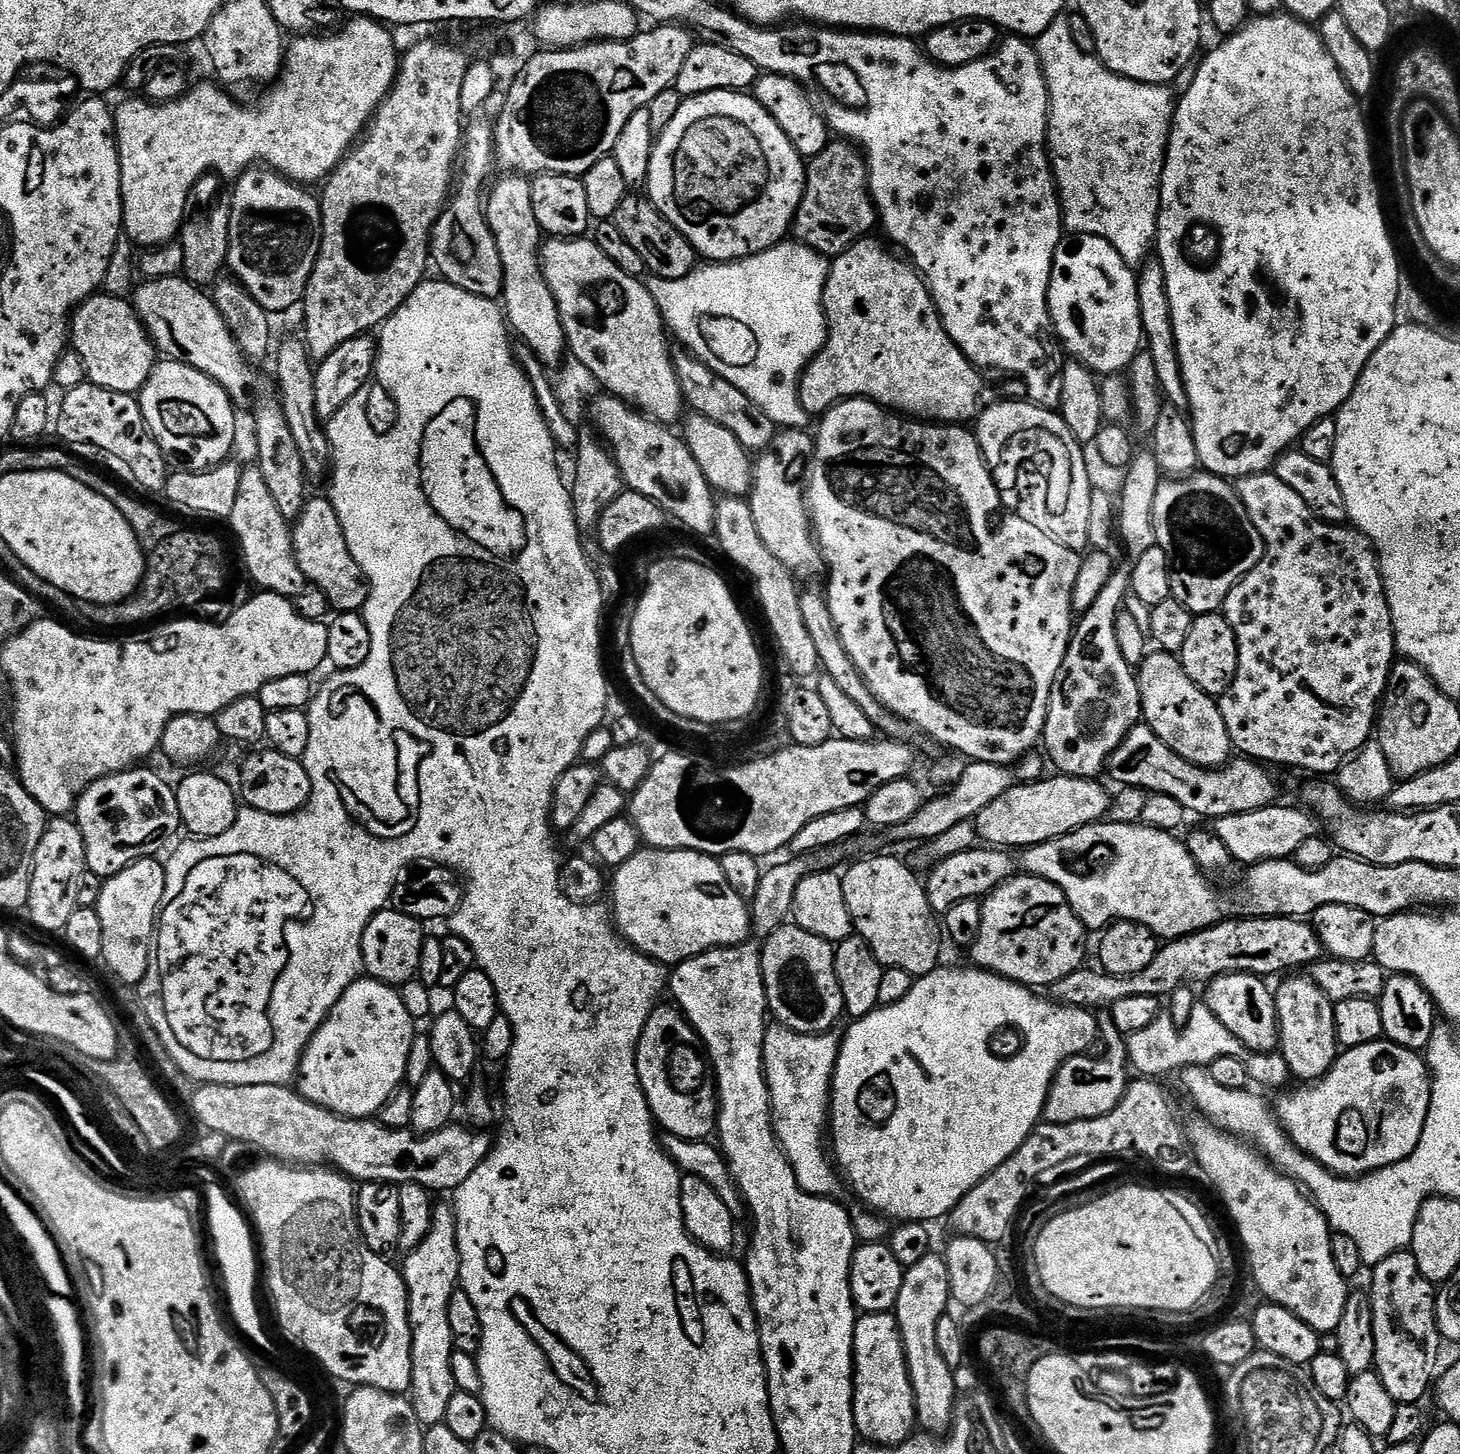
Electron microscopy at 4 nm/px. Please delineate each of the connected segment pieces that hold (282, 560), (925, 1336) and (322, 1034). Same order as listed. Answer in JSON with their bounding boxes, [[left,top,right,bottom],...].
[[228,467,306,599],[894,1254,958,1438],[298,978,417,1120]]

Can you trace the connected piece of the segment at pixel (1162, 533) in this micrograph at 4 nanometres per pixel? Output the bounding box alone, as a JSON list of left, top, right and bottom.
[1152,470,1264,617]

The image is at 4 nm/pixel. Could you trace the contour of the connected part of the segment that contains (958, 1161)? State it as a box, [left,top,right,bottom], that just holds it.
[830,966,1098,1222]

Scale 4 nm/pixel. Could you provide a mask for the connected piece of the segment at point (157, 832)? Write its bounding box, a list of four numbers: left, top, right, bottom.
[74,766,181,878]

